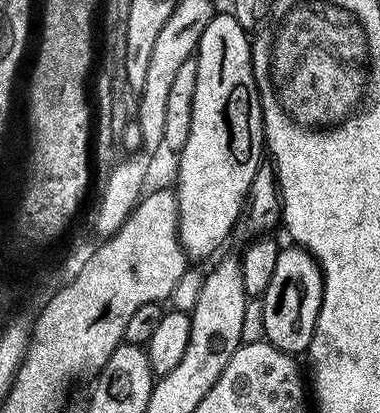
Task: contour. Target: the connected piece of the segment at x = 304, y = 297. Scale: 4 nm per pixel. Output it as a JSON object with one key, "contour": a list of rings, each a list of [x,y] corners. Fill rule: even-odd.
{"contour":[[[300,247],[282,248],[275,259],[275,271],[267,291],[259,298],[261,304],[261,329],[264,340],[290,355],[304,354],[308,350],[319,307],[323,299],[321,270],[316,261]]]}

